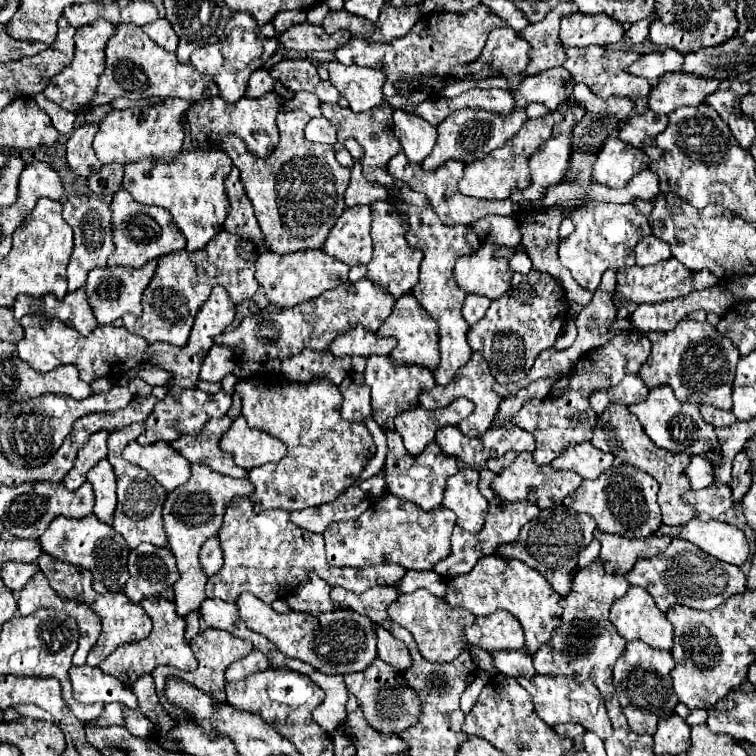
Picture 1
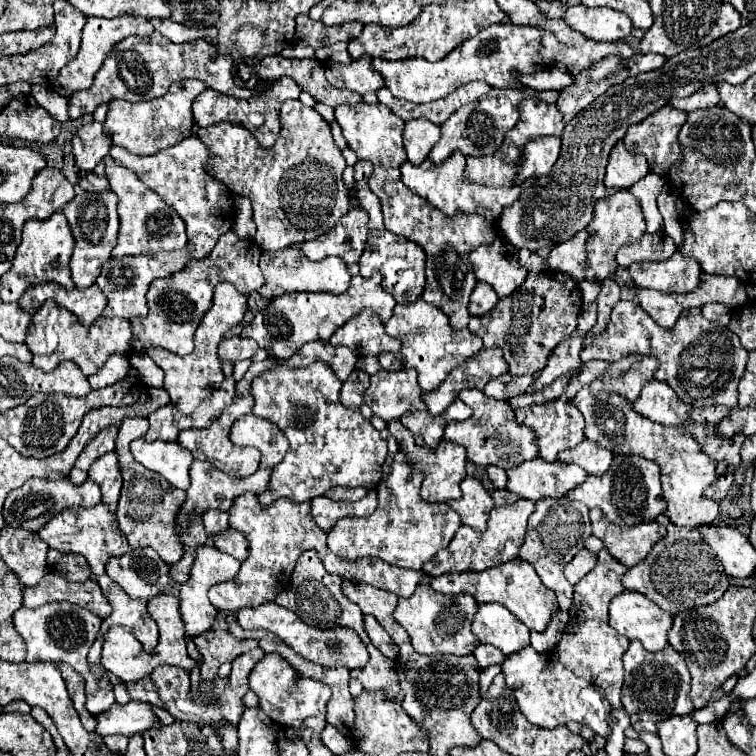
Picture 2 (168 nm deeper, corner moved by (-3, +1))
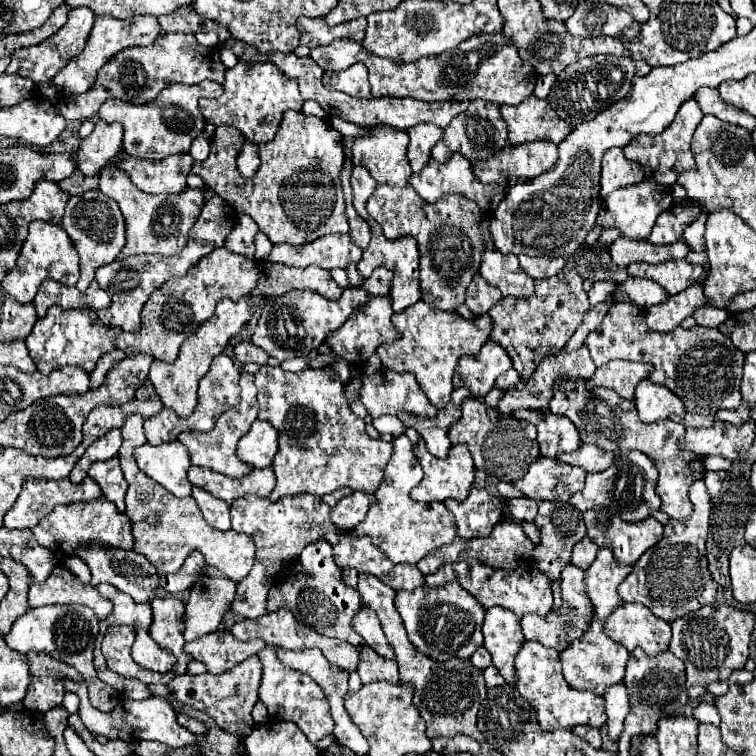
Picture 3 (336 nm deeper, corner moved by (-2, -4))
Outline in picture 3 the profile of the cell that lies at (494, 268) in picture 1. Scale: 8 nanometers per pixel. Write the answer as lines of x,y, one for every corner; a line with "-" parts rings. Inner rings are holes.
500,251
482,253
480,275
494,287
502,291
502,295
512,297
530,297
534,295
534,279
520,271
516,255
504,255

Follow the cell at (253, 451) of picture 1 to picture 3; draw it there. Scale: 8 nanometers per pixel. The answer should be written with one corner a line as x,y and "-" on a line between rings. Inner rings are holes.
254,421
250,431
238,441
238,457
254,467
270,467
278,453
278,431
268,421

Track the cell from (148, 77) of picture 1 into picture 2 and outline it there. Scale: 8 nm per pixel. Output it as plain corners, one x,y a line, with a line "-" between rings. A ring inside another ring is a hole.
153,32
149,38
129,36
109,52
101,70
95,74
93,86
71,94
69,118
73,120
81,118
85,112
93,114
97,106
101,106
103,102
111,102
115,98
121,98
127,102
145,102
145,100
159,98
167,92
171,82
177,82
179,78
199,78
201,82
207,82
209,88
235,98
249,98
251,94
255,94
255,90
247,90
235,85
232,69
233,58
225,52
219,52
215,44
203,38
175,44
165,36
161,36
159,32

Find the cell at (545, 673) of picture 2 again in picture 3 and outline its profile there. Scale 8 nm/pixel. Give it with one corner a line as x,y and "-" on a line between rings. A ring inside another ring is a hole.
524,641
522,649
516,655
516,681
514,689
534,707
538,725
544,731
556,729
572,729
576,725
590,725
600,729
606,723
604,699
590,693
590,691
576,691
572,689
560,667
560,653
548,649
536,641

